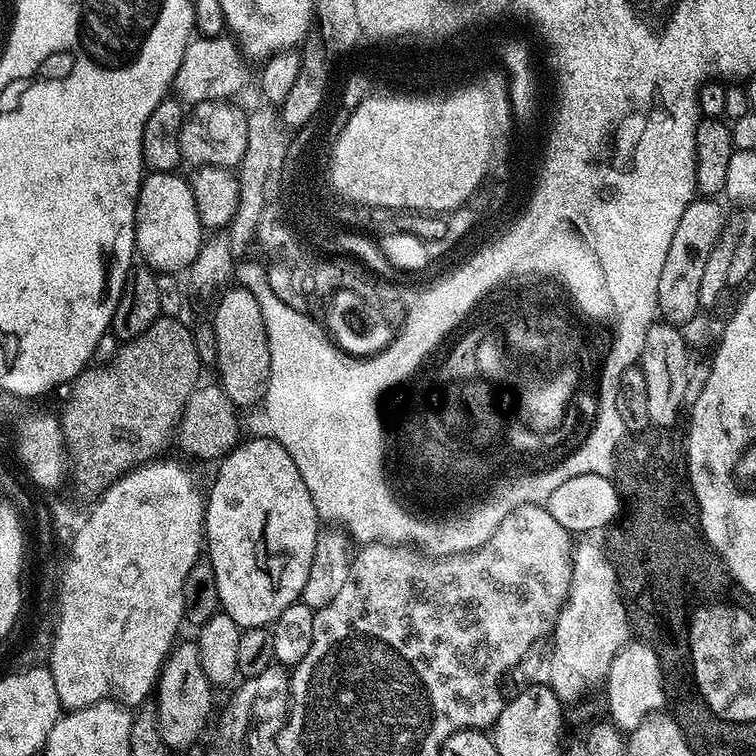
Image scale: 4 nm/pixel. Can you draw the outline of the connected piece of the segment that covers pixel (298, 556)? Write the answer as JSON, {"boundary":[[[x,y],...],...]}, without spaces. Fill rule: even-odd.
{"boundary":[[[244,442],[238,450],[233,450],[219,461],[220,469],[212,480],[212,489],[206,492],[206,507],[204,510],[204,538],[206,541],[206,559],[214,566],[214,578],[218,578],[218,598],[222,611],[230,614],[234,622],[241,628],[263,628],[271,625],[272,621],[280,617],[280,612],[286,610],[288,604],[297,603],[303,594],[304,580],[309,577],[312,560],[313,543],[322,531],[322,521],[314,514],[310,494],[304,491],[302,478],[296,475],[294,462],[288,459],[287,452],[283,451],[275,442]]]}

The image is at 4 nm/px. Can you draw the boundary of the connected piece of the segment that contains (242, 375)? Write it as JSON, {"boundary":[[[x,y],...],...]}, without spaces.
{"boundary":[[[239,286],[229,287],[227,290],[219,293],[216,302],[216,313],[210,317],[210,323],[214,330],[214,342],[216,343],[214,371],[220,375],[218,377],[220,387],[231,398],[237,409],[248,410],[263,401],[268,389],[268,379],[270,378],[270,342],[266,338],[264,315],[258,306],[258,298],[254,298],[254,294],[250,294],[248,288],[241,288]]]}

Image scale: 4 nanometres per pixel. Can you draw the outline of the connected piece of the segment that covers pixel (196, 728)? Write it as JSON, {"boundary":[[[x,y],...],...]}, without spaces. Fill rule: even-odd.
{"boundary":[[[194,642],[177,643],[160,667],[160,679],[154,689],[154,721],[168,750],[188,748],[203,734],[208,724],[208,715],[212,712],[212,692],[214,685],[206,678],[206,670],[202,670],[198,646]]]}

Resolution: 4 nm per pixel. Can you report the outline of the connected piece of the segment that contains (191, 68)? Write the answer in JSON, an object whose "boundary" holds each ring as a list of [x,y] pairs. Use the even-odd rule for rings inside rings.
{"boundary":[[[228,34],[189,40],[174,81],[175,95],[188,106],[207,100],[231,101],[248,84],[248,64],[244,58],[246,56],[241,45]]]}

